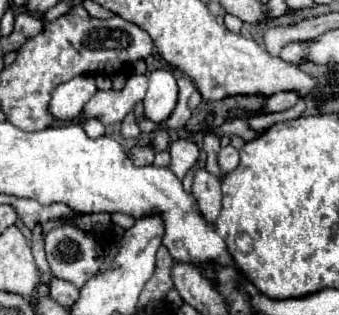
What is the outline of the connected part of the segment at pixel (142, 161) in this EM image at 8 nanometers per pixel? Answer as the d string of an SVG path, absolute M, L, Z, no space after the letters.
M134 146L130 152L128 152L130 160L136 164L136 166L148 166L152 164L154 160L154 152L148 148L148 146Z

